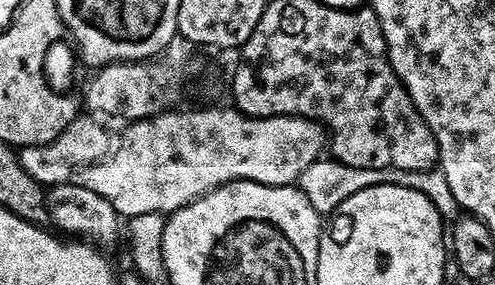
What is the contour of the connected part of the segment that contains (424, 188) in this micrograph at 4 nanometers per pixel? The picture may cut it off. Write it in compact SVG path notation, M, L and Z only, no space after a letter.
M319 159L308 167L304 167L296 184L299 189L304 191L304 195L308 195L308 203L312 203L312 207L316 207L316 211L320 215L334 213L336 207L340 207L340 203L344 203L344 199L356 195L356 191L364 191L368 187L377 185L399 185L400 187L412 187L424 195L428 195L432 207L436 207L436 211L440 211L443 222L453 223L460 216L456 195L452 195L452 187L448 187L448 179L444 179L441 168L438 167L420 171L373 169L372 167L348 167L333 159Z

